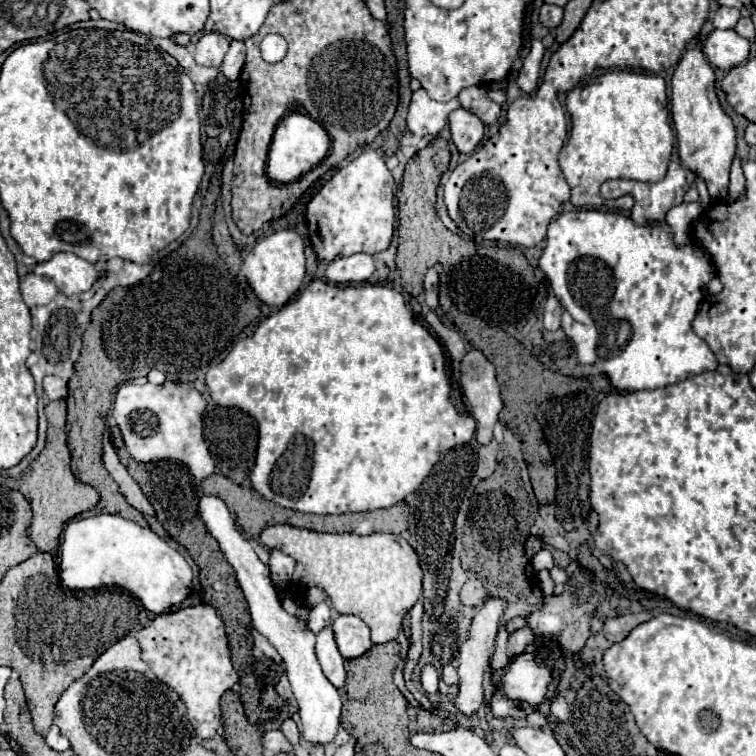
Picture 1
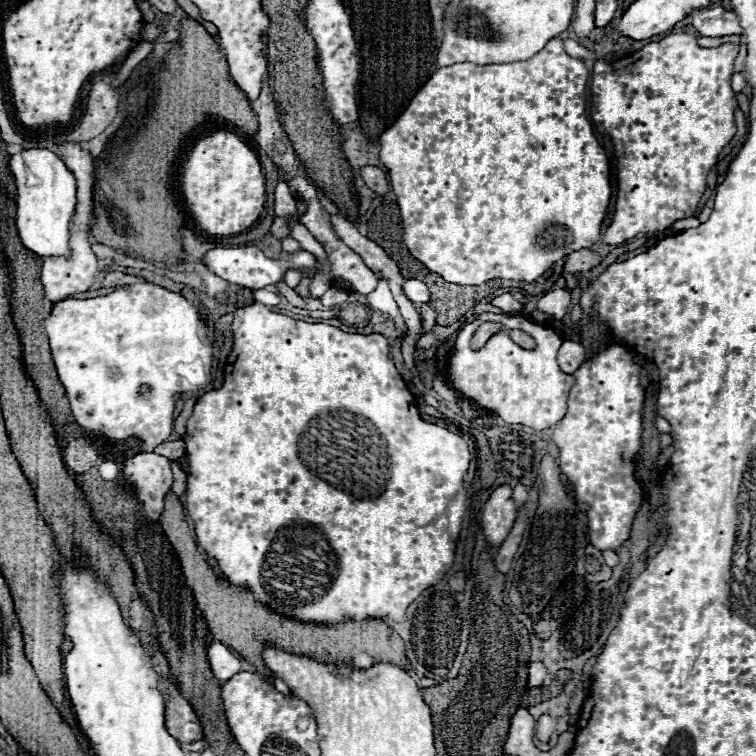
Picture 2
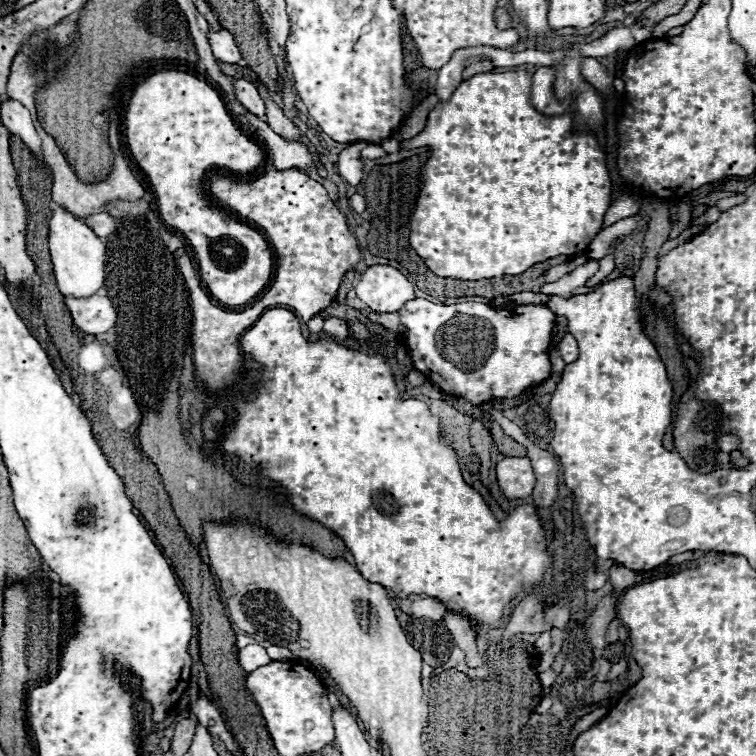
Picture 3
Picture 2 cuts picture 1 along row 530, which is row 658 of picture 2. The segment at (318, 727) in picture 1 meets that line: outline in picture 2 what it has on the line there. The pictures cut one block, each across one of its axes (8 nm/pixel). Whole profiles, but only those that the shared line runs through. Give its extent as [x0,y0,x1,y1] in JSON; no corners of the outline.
[208,642,242,682]

